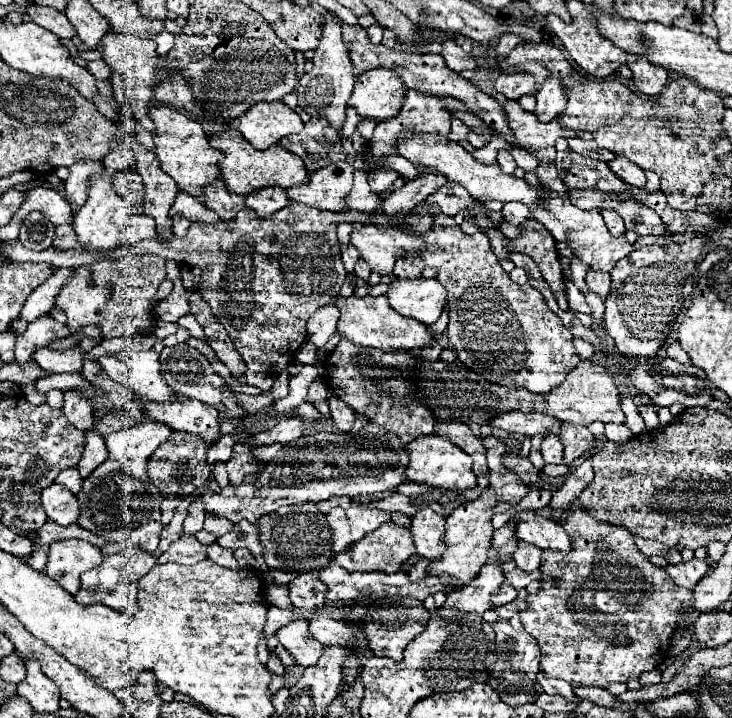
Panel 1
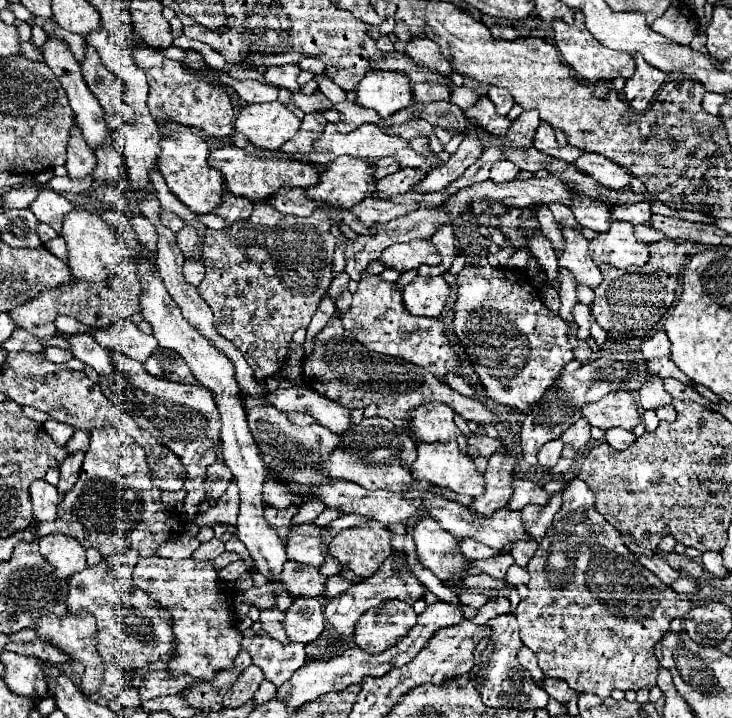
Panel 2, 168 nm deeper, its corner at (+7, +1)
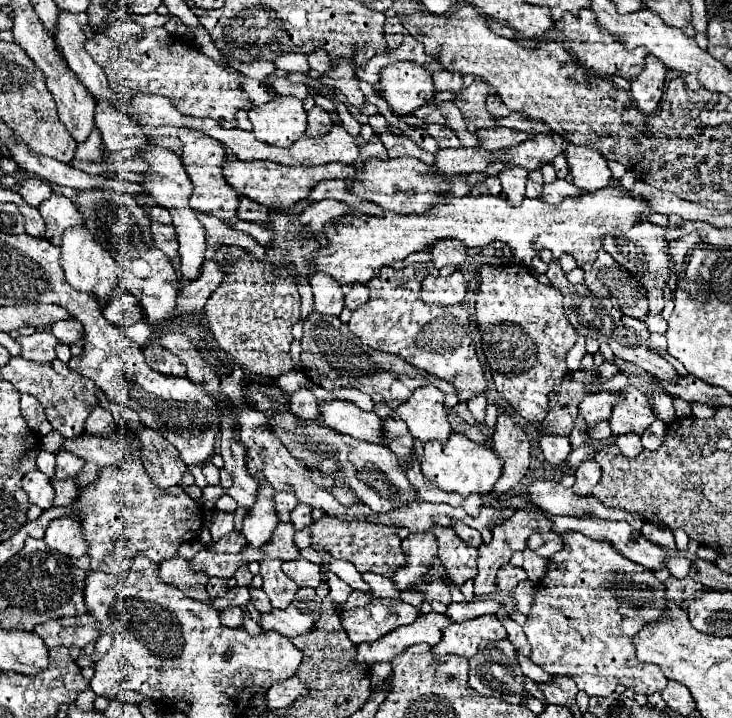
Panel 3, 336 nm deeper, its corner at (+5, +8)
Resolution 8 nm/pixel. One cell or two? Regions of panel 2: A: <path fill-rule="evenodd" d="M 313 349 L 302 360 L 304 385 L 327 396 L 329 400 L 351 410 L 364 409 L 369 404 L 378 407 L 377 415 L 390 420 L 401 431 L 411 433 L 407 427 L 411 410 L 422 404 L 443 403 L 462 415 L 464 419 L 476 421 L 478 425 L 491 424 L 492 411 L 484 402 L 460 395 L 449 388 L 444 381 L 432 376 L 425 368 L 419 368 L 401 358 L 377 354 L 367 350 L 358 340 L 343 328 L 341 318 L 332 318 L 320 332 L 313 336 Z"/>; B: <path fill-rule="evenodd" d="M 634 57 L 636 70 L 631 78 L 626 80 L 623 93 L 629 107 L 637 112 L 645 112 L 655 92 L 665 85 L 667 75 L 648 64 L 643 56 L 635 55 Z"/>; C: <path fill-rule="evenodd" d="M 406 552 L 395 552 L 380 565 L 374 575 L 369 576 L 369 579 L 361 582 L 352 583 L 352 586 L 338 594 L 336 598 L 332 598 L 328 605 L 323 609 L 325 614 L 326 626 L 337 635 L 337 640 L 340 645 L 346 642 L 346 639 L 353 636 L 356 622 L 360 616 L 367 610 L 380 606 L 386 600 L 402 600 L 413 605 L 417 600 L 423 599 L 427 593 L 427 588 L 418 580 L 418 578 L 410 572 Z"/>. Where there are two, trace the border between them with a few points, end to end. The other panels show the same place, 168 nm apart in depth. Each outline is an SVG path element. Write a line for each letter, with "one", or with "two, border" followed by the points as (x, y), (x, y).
A: one
B: one
C: one

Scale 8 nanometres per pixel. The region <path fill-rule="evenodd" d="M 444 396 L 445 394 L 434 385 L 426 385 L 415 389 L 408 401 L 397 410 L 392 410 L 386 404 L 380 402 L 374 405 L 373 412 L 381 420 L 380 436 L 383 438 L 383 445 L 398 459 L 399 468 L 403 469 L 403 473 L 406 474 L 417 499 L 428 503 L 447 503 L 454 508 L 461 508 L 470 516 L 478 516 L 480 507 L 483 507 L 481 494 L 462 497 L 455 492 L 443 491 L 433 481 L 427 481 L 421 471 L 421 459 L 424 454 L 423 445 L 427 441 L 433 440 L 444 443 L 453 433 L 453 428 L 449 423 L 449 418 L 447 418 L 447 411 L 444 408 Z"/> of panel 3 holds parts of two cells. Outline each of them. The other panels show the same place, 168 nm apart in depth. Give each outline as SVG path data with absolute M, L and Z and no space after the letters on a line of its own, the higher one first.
M426 385L415 389L408 401L397 409L412 436L424 444L433 440L444 443L453 433L444 408L444 396L434 385Z
M380 402L374 405L373 412L381 420L380 436L383 438L383 445L398 459L399 468L403 469L403 473L406 474L407 480L411 485L411 489L414 490L417 499L427 501L428 503L447 503L447 505L451 505L454 508L461 508L461 510L470 516L478 516L480 507L483 507L483 501L480 498L481 494L471 494L468 497L462 497L455 492L443 491L433 481L425 479L421 471L424 443L412 436L408 426L406 426L406 422L400 418L397 410L392 410L386 404Z

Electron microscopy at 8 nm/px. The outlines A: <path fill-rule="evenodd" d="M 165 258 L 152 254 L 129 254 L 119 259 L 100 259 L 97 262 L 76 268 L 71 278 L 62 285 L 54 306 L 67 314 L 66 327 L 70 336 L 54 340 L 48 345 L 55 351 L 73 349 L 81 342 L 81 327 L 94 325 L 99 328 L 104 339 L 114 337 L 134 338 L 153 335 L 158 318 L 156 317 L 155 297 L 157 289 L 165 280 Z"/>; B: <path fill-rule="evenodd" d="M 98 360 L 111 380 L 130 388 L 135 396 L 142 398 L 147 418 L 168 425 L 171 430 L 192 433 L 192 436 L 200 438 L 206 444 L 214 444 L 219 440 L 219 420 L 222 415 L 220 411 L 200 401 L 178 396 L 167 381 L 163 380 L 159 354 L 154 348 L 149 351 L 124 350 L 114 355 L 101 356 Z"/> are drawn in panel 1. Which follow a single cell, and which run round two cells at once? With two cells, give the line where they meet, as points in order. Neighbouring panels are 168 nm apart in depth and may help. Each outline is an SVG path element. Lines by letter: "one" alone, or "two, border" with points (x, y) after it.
A: one
B: two, border (178, 396), (176, 399), (167, 402), (155, 402), (145, 397), (142, 398)

